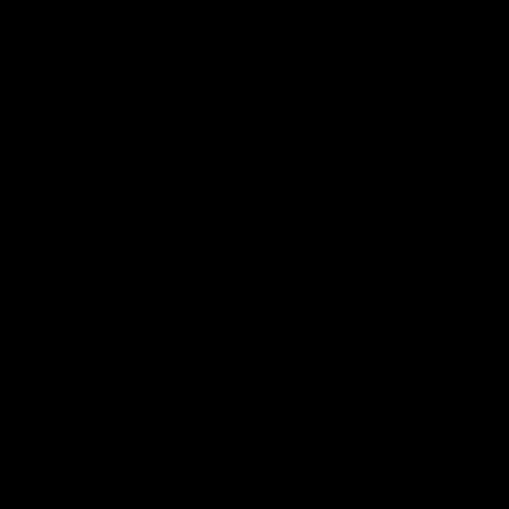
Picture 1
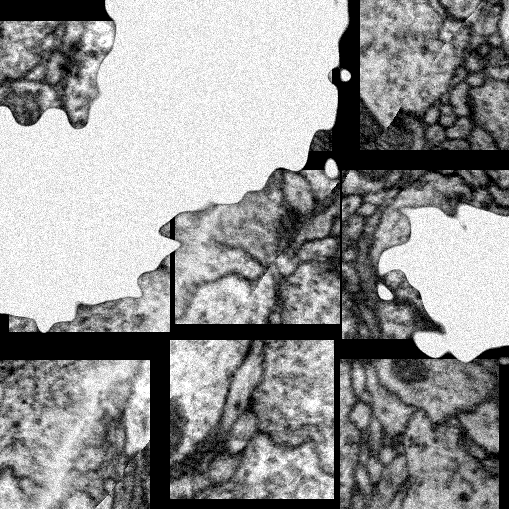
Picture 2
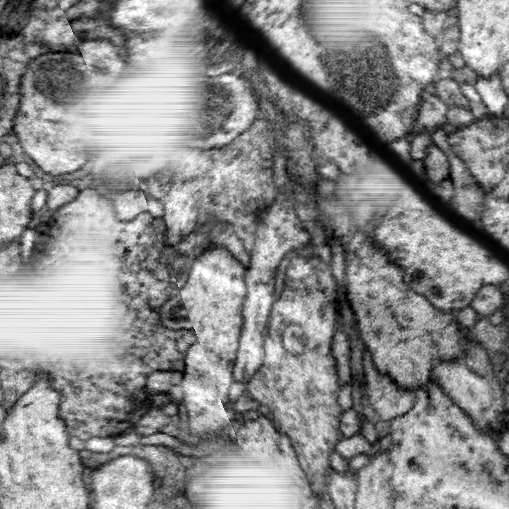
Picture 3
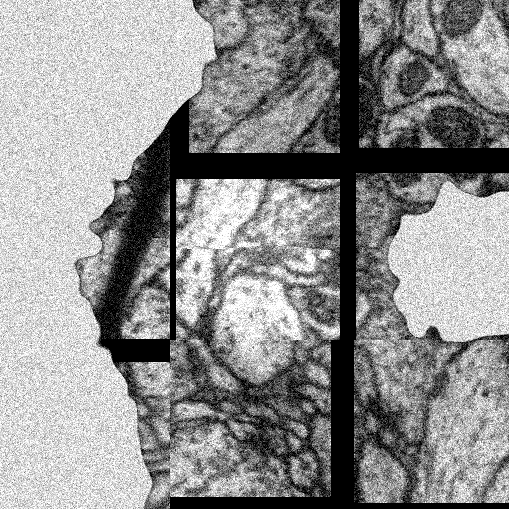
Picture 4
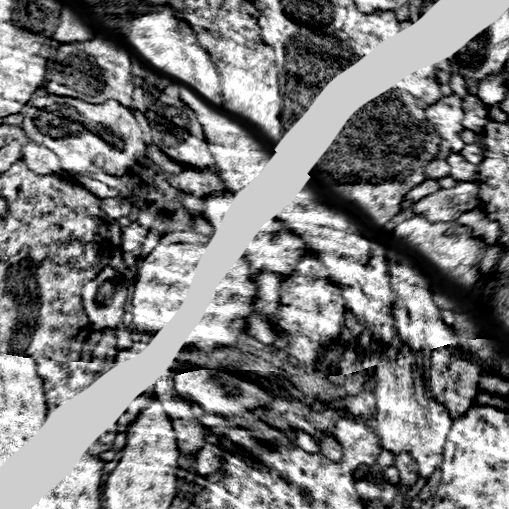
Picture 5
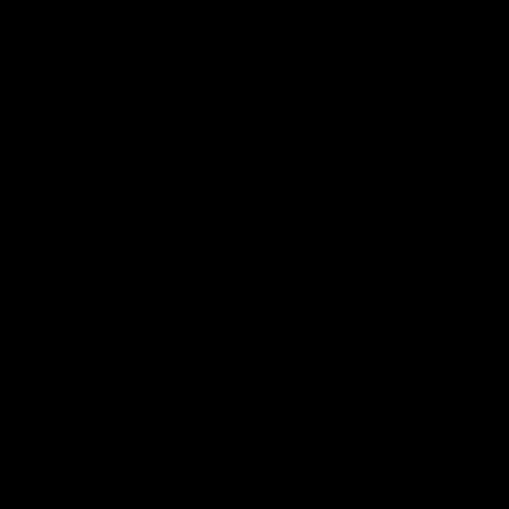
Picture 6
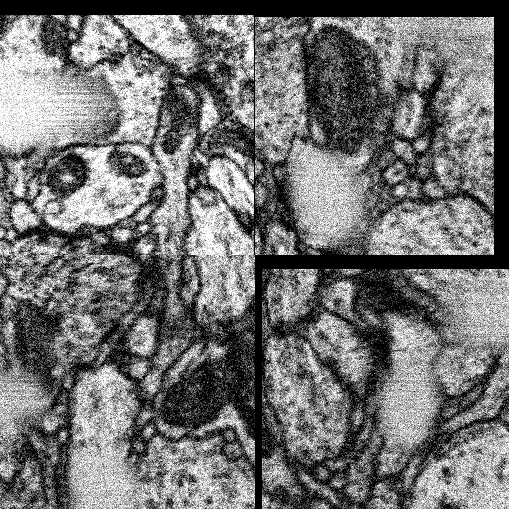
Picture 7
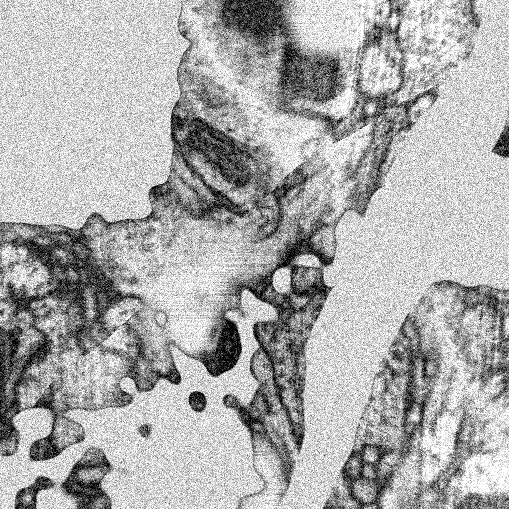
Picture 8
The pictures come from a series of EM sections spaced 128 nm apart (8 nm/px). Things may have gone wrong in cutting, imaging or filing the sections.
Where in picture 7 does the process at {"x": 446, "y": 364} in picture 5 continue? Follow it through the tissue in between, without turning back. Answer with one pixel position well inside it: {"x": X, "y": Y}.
{"x": 465, "y": 365}

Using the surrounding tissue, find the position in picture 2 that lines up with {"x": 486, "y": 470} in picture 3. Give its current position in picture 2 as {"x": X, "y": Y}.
{"x": 481, "y": 466}

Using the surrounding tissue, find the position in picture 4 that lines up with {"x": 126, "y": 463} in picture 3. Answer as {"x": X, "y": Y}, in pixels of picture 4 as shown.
{"x": 377, "y": 468}

